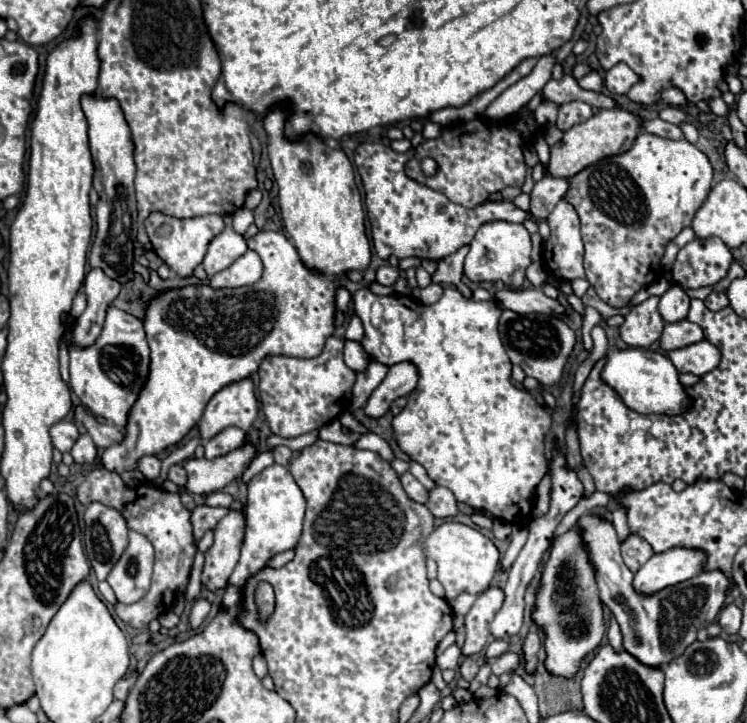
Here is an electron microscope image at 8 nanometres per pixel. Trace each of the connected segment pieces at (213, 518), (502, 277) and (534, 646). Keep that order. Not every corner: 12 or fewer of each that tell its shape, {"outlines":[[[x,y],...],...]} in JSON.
{"outlines":[[[198,505],[192,511],[194,539],[216,527],[224,507]],[[484,223],[464,275],[520,289],[530,233],[520,223]],[[530,631],[524,639],[524,669],[532,675],[538,667],[542,639]]]}

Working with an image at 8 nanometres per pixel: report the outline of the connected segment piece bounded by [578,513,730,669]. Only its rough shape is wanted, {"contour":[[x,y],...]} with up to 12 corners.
{"contour":[[578,519],[622,645],[660,669],[716,621],[724,571],[632,587],[614,525]]}

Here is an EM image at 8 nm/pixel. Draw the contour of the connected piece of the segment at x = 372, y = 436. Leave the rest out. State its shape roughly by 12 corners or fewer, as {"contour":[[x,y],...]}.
{"contour":[[376,433],[362,435],[358,449],[376,451],[382,459],[394,459],[392,447]]}

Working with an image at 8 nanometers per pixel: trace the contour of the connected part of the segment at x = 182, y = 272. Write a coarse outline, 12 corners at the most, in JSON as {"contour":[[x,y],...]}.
{"contour":[[220,215],[146,219],[156,255],[180,277],[202,263]]}

